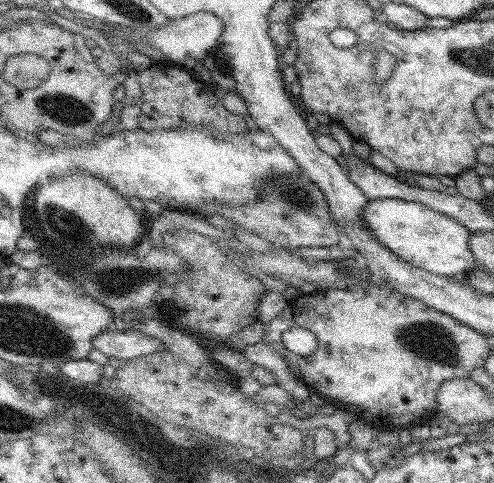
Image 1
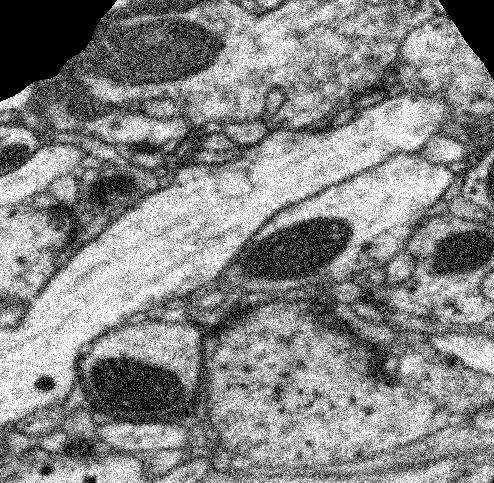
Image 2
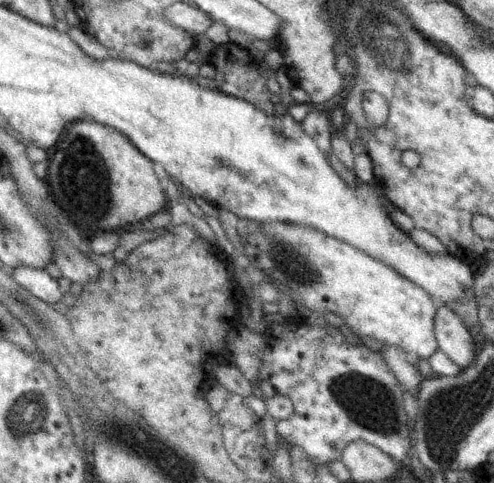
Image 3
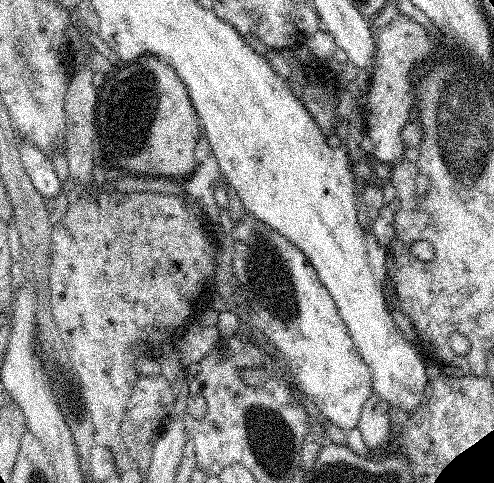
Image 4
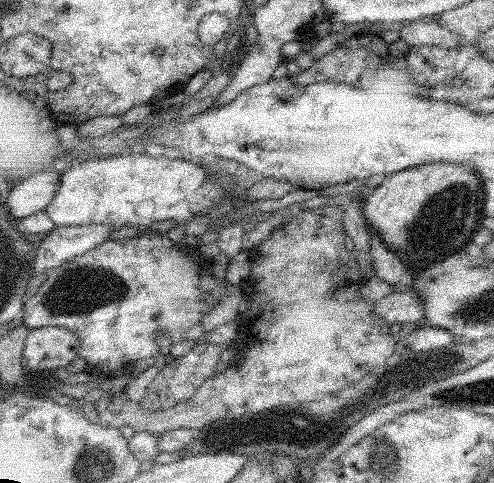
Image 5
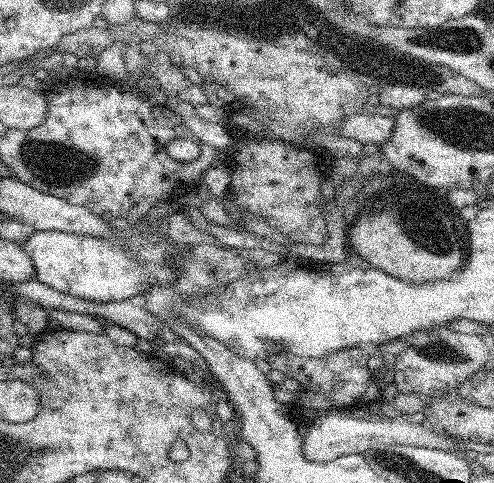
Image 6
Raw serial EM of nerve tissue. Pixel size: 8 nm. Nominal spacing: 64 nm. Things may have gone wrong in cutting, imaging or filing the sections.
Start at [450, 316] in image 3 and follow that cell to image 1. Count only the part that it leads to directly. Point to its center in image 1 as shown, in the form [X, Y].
[491, 250]

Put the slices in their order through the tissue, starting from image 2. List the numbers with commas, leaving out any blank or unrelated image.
2, 4, 3, 5, 6, 1

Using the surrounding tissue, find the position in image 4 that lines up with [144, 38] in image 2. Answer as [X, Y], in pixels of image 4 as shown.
[476, 117]

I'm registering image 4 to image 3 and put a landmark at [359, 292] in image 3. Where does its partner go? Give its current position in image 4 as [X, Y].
[317, 341]

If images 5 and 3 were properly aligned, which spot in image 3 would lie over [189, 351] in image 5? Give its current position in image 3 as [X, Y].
[247, 408]

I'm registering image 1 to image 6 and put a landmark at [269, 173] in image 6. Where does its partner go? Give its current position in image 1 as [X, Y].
[218, 307]

